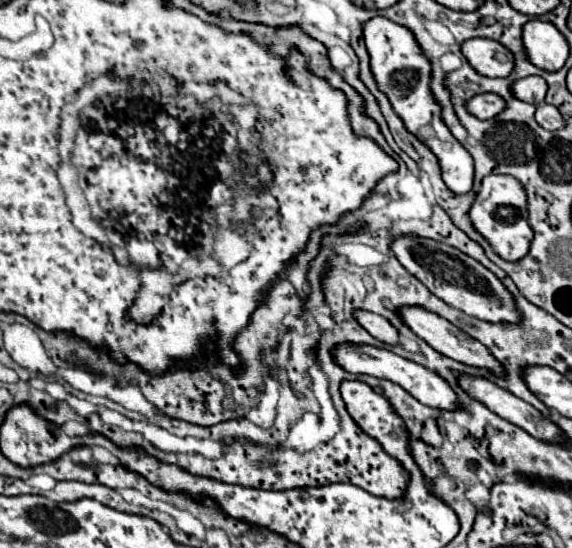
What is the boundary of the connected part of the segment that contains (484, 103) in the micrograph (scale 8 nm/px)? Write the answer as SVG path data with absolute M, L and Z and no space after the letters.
M485 92L485 94L477 94L473 96L469 102L467 102L467 108L473 116L477 116L479 120L489 120L489 118L495 118L501 110L505 110L507 102L497 96L497 94L491 94L491 92Z

